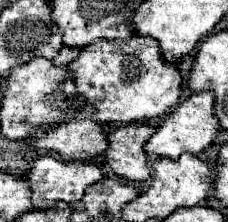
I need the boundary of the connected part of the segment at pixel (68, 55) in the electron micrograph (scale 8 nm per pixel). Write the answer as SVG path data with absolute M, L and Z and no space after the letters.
M64 45L52 63L56 63L56 65L72 63L72 61L76 59L76 55L78 55L78 53L80 53L80 47L68 47L68 45Z

